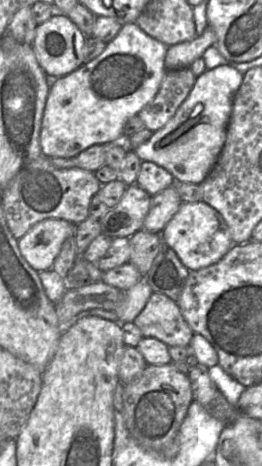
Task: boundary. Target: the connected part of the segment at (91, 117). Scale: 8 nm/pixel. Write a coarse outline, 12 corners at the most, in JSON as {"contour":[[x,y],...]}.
{"contour":[[135,23],[52,79],[42,154],[124,143],[168,46]]}

